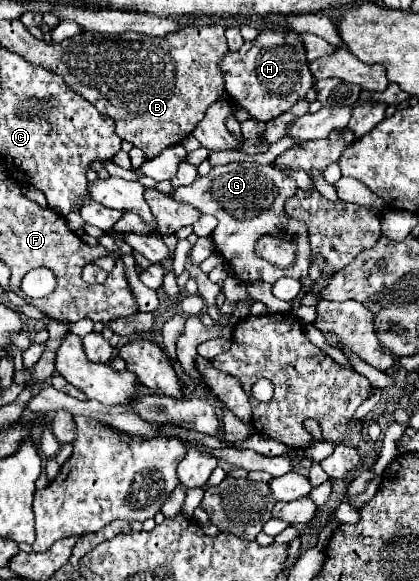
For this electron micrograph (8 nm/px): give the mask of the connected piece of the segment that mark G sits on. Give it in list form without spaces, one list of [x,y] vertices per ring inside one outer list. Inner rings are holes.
[[[232,162],[226,166],[212,168],[212,172],[208,176],[198,178],[190,186],[176,188],[174,198],[178,202],[192,204],[202,214],[212,214],[218,218],[218,225],[211,237],[216,244],[218,254],[222,254],[226,264],[230,264],[230,268],[234,270],[234,276],[238,280],[242,280],[242,282],[259,280],[274,284],[282,277],[300,280],[300,278],[308,276],[308,268],[310,268],[310,246],[308,246],[310,242],[306,238],[306,228],[298,220],[294,220],[294,224],[300,234],[298,234],[298,242],[296,242],[298,244],[296,258],[290,268],[282,270],[282,268],[270,264],[268,260],[258,258],[258,254],[254,250],[254,244],[260,236],[274,236],[274,226],[278,222],[290,222],[286,218],[286,214],[282,214],[282,206],[284,206],[286,198],[290,198],[290,194],[294,194],[296,188],[298,188],[296,182],[274,166],[264,166],[264,164],[254,164],[254,162]]]

